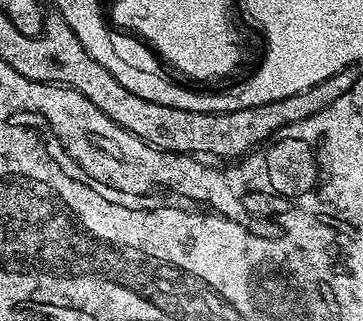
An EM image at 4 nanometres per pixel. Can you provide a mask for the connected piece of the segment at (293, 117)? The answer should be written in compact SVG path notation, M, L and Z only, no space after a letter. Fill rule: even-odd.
M123 85L120 89L120 101L112 101L112 113L108 116L111 121L118 127L122 127L126 131L130 131L138 139L142 139L146 144L153 145L155 149L163 149L165 153L181 153L184 149L212 149L213 155L220 153L244 153L244 149L248 149L248 145L256 145L256 141L265 141L266 143L273 140L278 131L282 131L282 127L290 127L290 123L302 123L302 119L310 119L310 115L314 115L318 108L318 102L316 102L316 95L318 95L317 87L306 87L306 91L298 91L294 95L286 95L286 99L274 99L274 103L262 103L261 109L252 109L252 113L235 113L233 109L228 112L225 117L200 117L200 113L184 113L178 111L178 107L175 103L171 105L163 105L162 103L154 103L150 99L142 99L142 95L134 95L132 89L128 89Z

